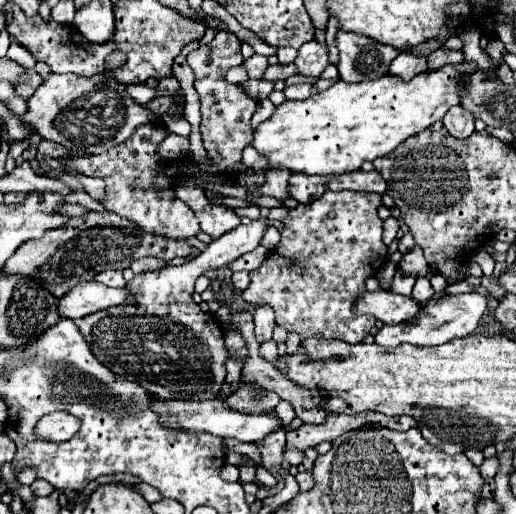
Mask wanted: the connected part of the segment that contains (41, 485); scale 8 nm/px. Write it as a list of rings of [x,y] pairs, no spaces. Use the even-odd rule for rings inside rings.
[[[36,479],[30,487],[34,495],[40,497],[46,497],[54,491],[54,488],[43,479]]]

